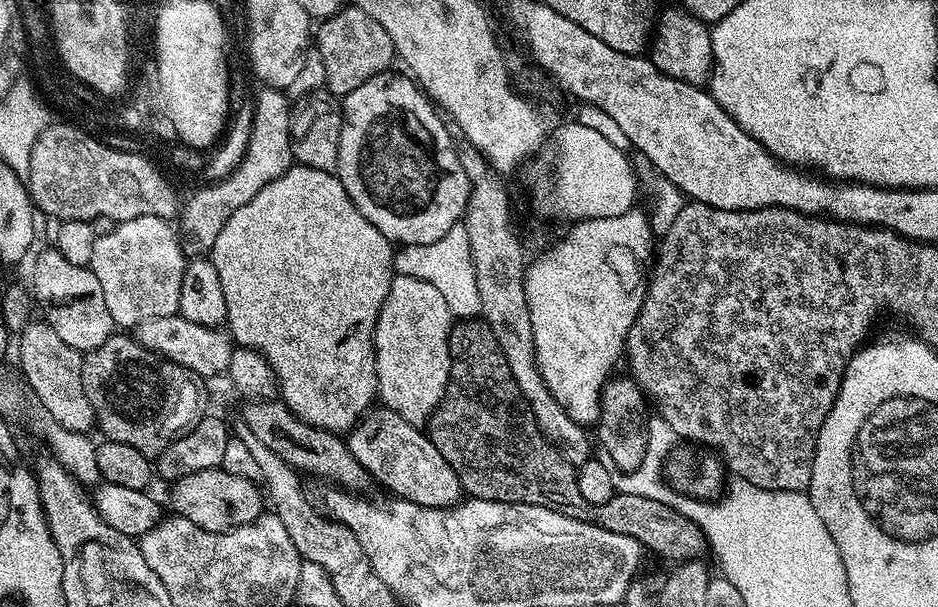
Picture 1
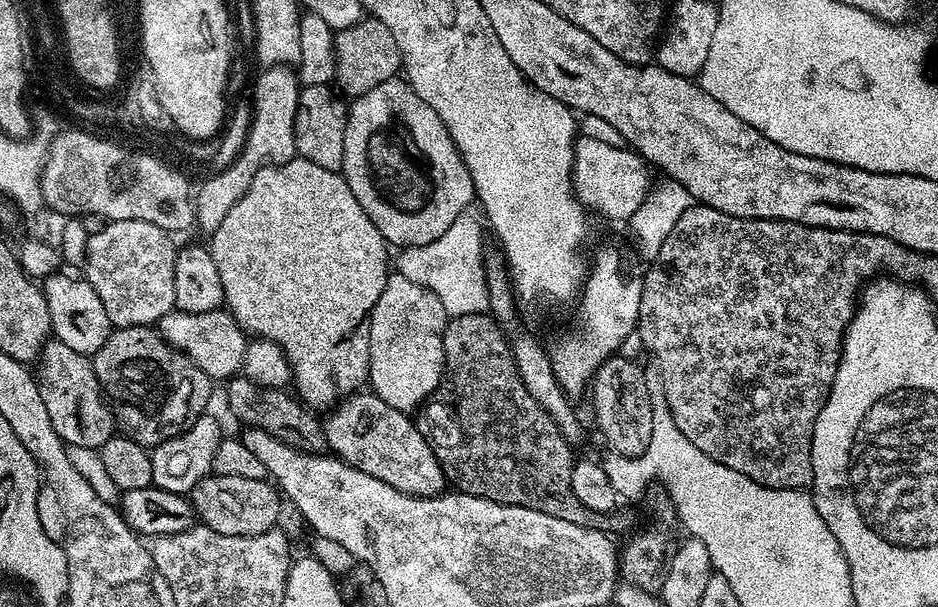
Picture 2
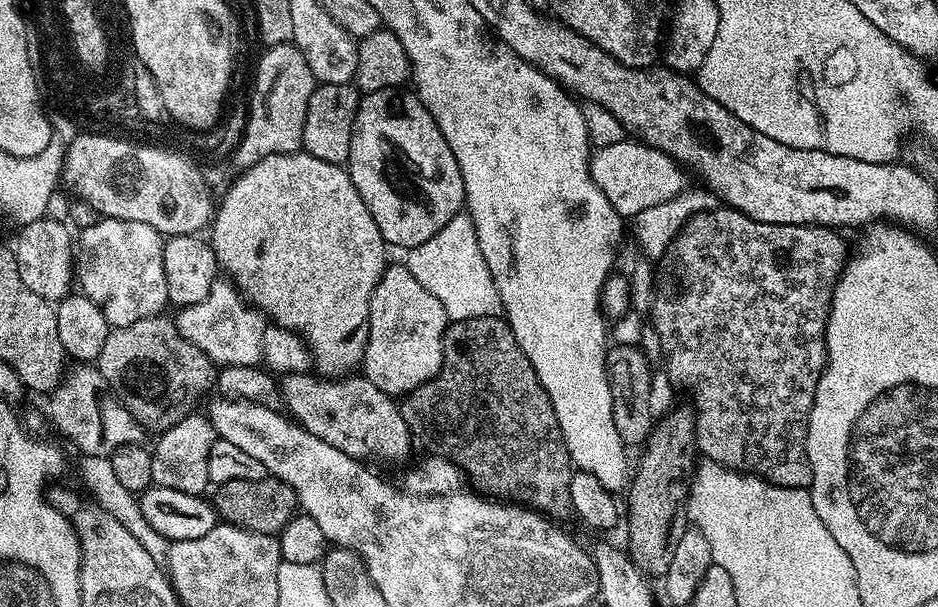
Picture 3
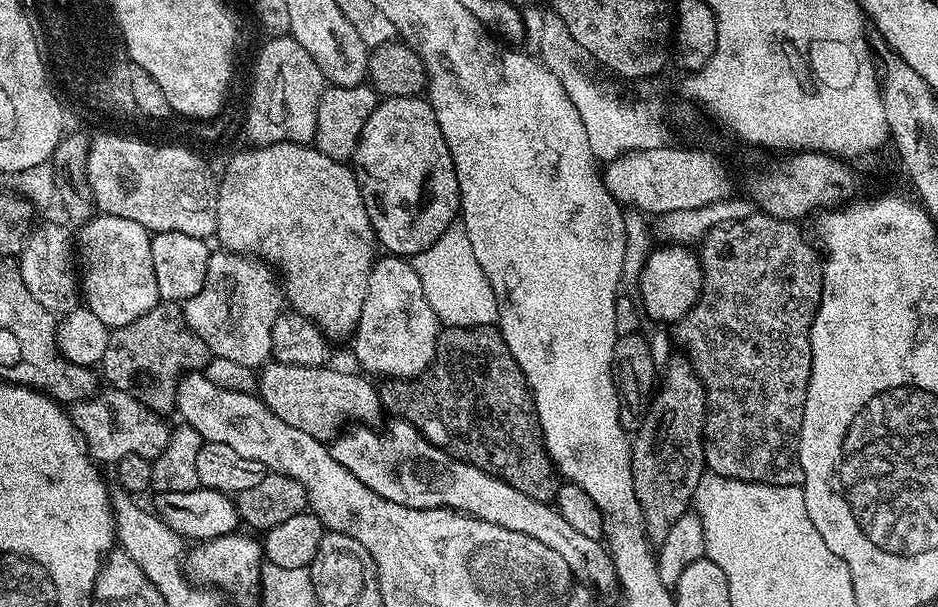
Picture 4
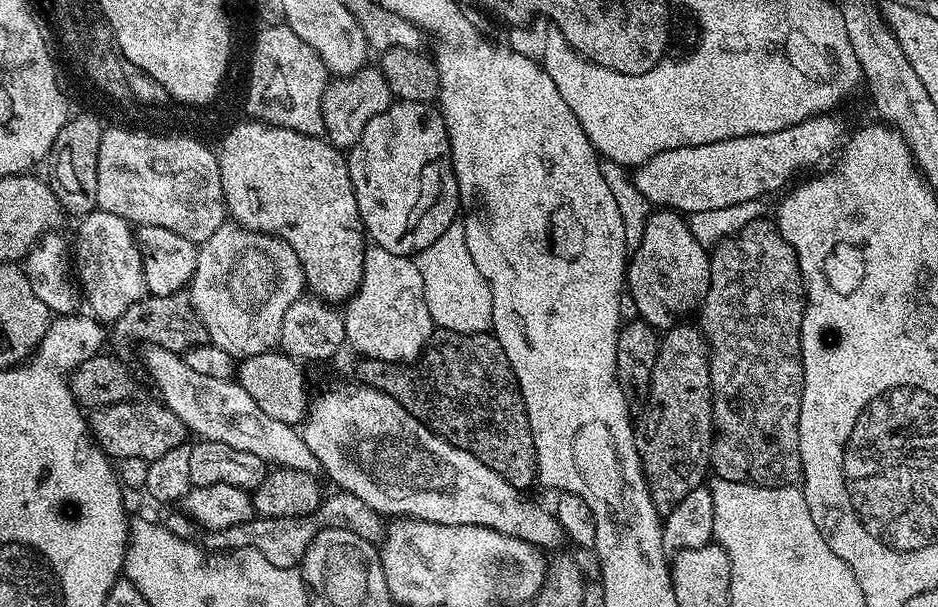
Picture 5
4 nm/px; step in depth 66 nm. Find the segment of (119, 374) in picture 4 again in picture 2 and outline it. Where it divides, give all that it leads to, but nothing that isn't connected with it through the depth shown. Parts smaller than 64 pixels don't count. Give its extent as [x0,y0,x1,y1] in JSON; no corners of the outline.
[91,325,214,446]

